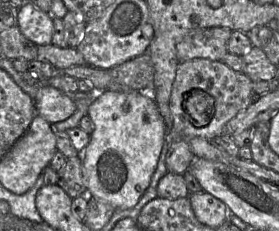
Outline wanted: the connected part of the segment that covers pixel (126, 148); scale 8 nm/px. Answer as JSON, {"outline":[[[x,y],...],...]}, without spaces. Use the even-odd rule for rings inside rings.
{"outline":[[[154,82],[152,90],[97,93],[88,107],[87,116],[94,123],[90,141],[81,153],[87,196],[104,200],[116,210],[133,208],[151,182],[165,141],[166,125],[154,101]]]}

